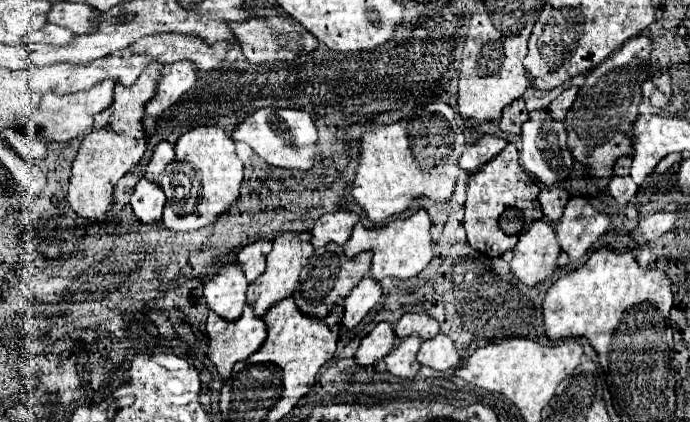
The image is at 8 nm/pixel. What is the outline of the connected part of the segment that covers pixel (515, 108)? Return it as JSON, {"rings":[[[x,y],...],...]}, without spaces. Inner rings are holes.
{"rings":[[[517,98],[515,102],[511,102],[505,112],[501,114],[501,120],[499,120],[499,128],[503,132],[509,132],[509,134],[521,134],[521,124],[527,120],[527,108],[525,108],[525,102],[521,98]]]}

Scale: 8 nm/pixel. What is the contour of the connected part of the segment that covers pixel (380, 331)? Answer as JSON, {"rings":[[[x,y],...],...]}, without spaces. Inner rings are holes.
{"rings":[[[379,322],[367,336],[363,336],[355,360],[359,366],[373,366],[377,360],[387,356],[397,346],[397,342],[399,338],[395,336],[393,324]]]}

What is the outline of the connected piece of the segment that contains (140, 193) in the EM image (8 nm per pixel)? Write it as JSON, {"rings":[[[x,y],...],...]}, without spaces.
{"rings":[[[141,178],[135,186],[135,192],[131,194],[131,206],[141,222],[159,222],[165,206],[165,194],[159,184]]]}

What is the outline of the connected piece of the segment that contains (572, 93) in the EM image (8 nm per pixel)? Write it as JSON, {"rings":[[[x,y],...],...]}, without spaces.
{"rings":[[[567,86],[567,88],[563,88],[563,92],[551,102],[551,116],[553,118],[557,118],[557,120],[563,120],[565,118],[565,114],[569,112],[569,108],[571,108],[571,104],[573,104],[573,100],[575,100],[575,96],[577,96],[577,86]]]}

